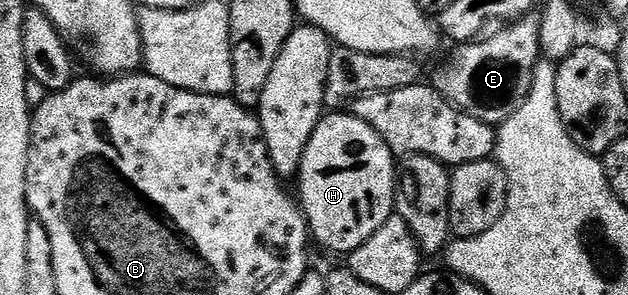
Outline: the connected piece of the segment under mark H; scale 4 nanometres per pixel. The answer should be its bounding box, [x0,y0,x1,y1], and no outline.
[298,111,398,253]

